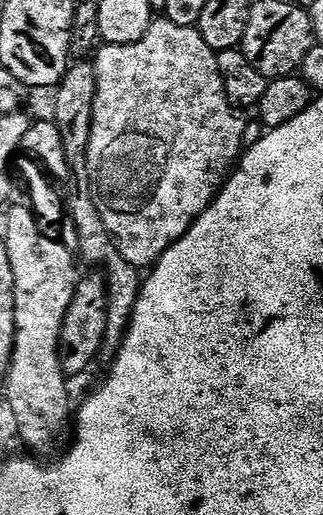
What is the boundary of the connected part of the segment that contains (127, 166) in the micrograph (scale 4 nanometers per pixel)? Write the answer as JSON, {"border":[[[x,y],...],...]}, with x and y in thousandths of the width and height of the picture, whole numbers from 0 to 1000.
{"border":[[[489,33],[433,80],[396,87],[334,83],[307,89],[300,103],[303,109],[291,107],[285,115],[297,142],[297,196],[285,212],[266,315],[285,383],[368,487],[390,482],[390,414],[402,421],[415,417],[415,437],[427,421],[458,425],[464,445],[477,437],[477,468],[489,472],[458,472],[446,499],[409,495],[390,501],[421,520],[461,522],[542,468],[582,452],[588,439],[647,406],[712,346],[718,326],[755,293],[749,268],[762,262],[762,239],[706,196],[681,150],[675,109],[644,80],[632,80],[610,50],[545,49],[529,37]]]}

